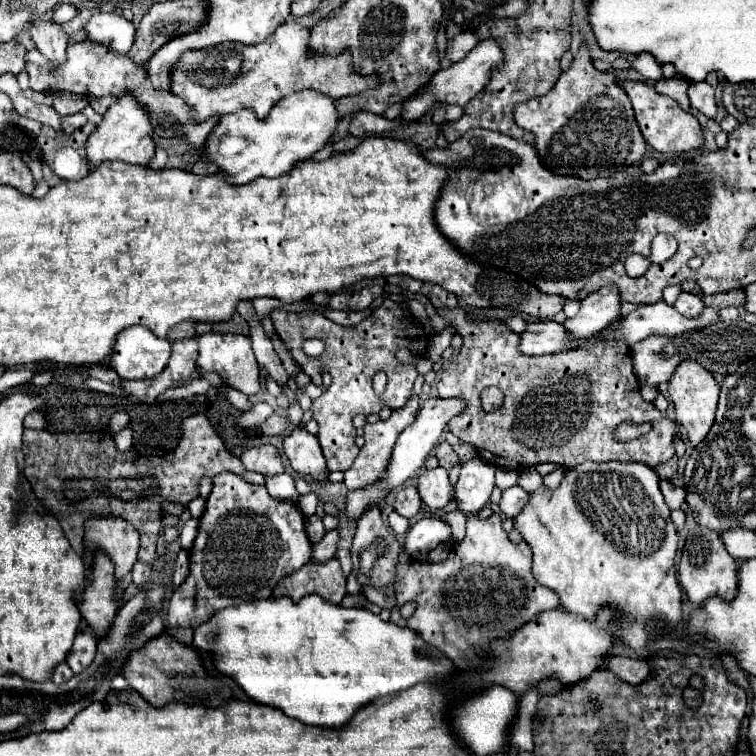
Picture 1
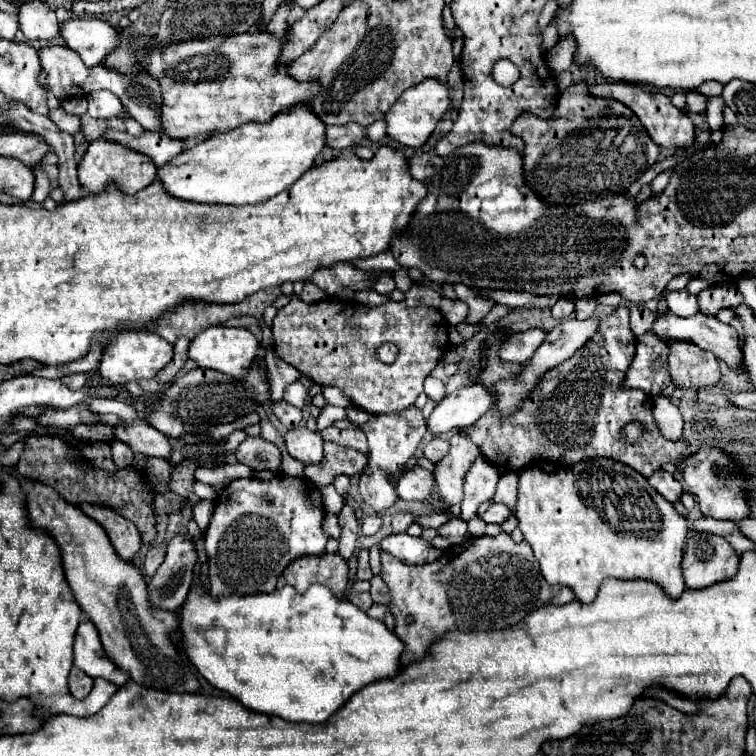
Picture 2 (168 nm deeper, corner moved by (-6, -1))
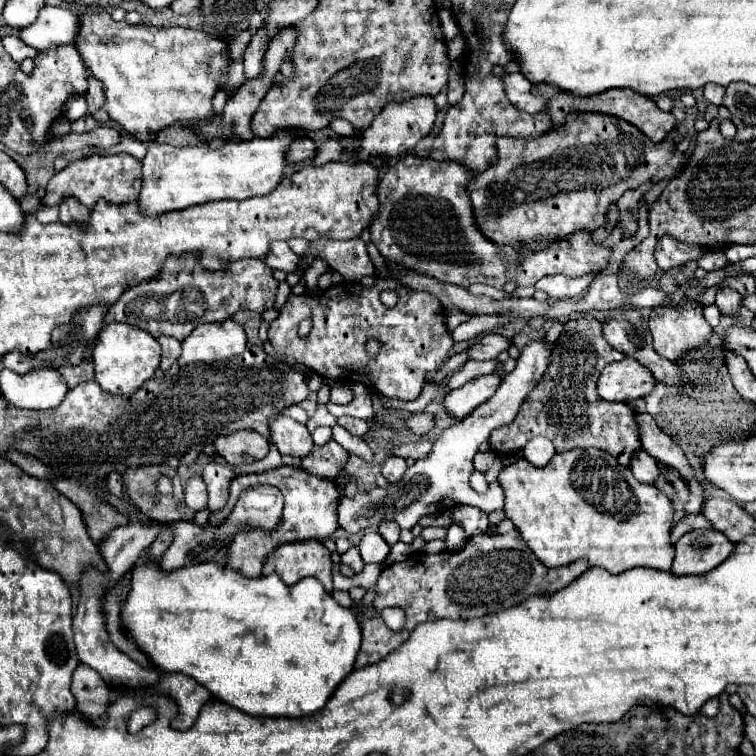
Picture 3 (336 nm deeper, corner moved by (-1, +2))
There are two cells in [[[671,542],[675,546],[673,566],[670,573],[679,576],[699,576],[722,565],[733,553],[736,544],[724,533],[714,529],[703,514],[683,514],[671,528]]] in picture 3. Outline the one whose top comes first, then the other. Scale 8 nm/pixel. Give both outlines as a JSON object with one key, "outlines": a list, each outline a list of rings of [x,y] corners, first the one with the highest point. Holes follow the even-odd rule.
{"outlines":[[[[701,512],[698,514],[683,514],[671,528],[671,542],[676,544],[683,535],[690,533],[690,531],[711,530],[713,528],[714,525]]],[[[714,528],[695,530],[683,535],[675,546],[670,573],[679,576],[699,576],[722,565],[733,553],[736,544]]]]}

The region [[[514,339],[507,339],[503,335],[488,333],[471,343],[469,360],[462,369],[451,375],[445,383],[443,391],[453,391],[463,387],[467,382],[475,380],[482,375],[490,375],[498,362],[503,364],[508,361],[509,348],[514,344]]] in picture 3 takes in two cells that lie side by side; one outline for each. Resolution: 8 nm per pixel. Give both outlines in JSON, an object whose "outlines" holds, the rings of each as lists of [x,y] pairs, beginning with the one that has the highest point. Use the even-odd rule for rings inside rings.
{"outlines":[[[[488,333],[471,343],[469,360],[494,360],[502,352],[509,352],[514,339],[507,339],[503,335]]],[[[502,352],[499,354],[498,358],[494,360],[468,360],[463,365],[462,369],[456,371],[451,375],[451,378],[447,383],[445,383],[445,389],[443,391],[453,391],[463,387],[467,382],[475,380],[476,377],[482,377],[482,375],[490,375],[494,372],[494,369],[498,362],[503,362],[503,364],[508,361],[509,355],[508,352]]]]}

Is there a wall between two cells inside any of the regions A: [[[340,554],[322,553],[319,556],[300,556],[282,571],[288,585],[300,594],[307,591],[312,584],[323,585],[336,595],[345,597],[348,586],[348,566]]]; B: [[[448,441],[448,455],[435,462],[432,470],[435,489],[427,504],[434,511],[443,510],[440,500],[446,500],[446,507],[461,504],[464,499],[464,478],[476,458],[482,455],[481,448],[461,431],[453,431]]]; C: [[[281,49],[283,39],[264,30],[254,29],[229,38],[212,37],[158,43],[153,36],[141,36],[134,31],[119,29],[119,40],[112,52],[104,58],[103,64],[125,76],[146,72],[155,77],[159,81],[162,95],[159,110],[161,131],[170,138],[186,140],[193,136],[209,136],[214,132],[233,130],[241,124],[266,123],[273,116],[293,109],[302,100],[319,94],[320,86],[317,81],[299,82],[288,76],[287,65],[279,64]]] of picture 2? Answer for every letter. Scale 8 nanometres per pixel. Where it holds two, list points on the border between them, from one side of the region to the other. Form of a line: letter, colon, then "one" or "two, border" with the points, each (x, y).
A: one
B: one
C: one

